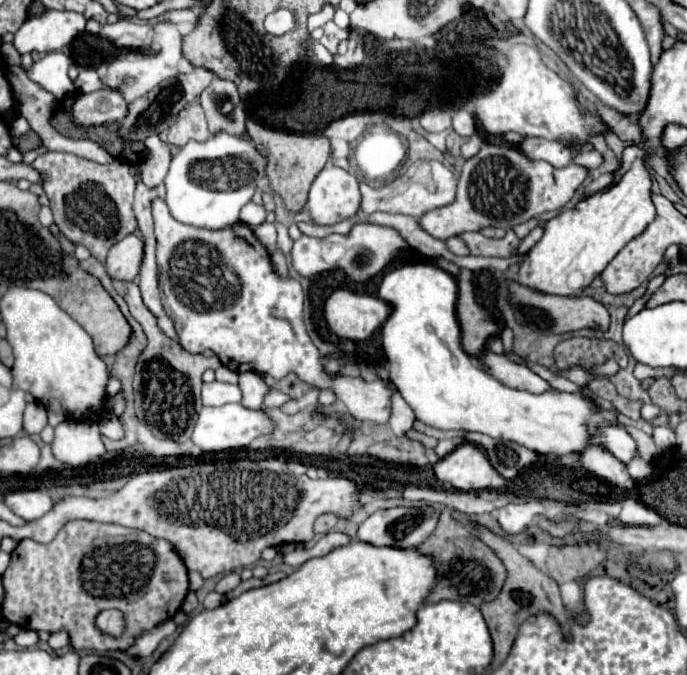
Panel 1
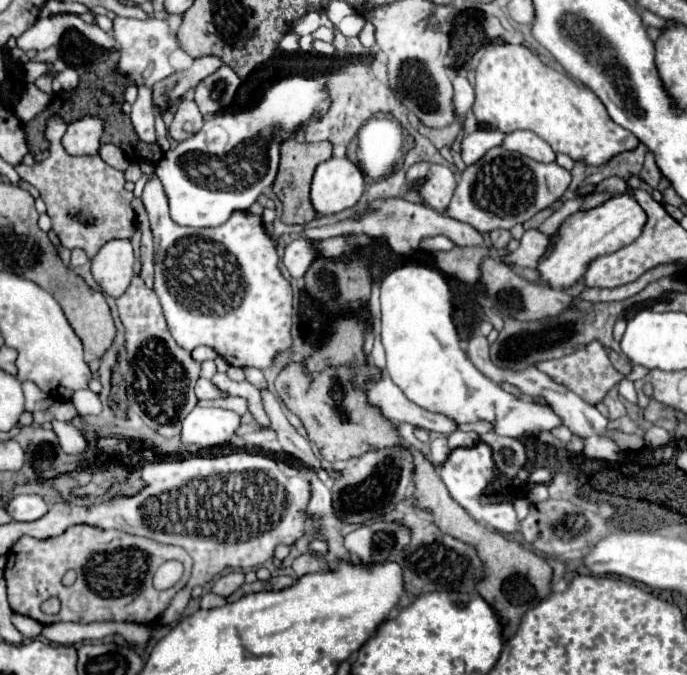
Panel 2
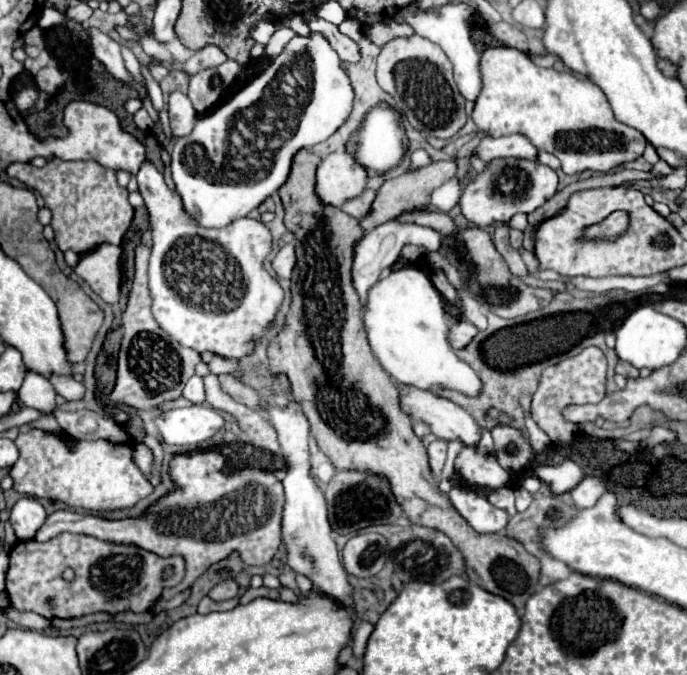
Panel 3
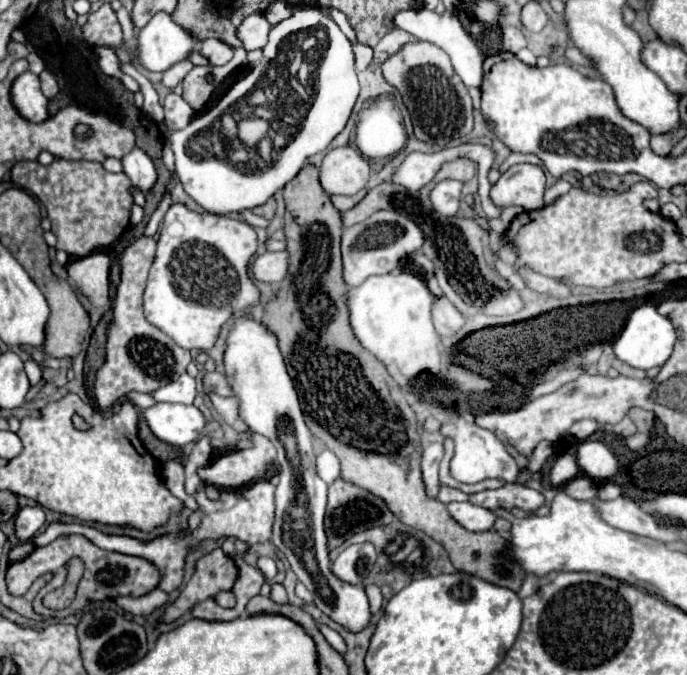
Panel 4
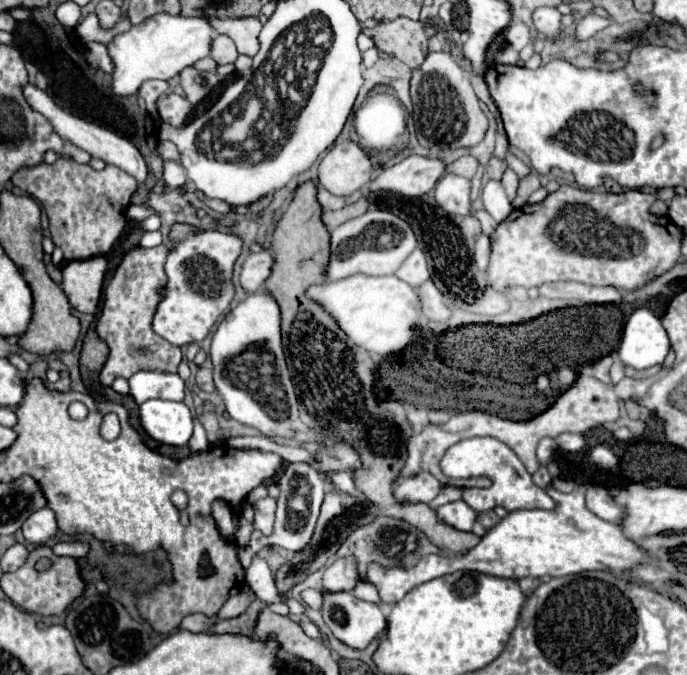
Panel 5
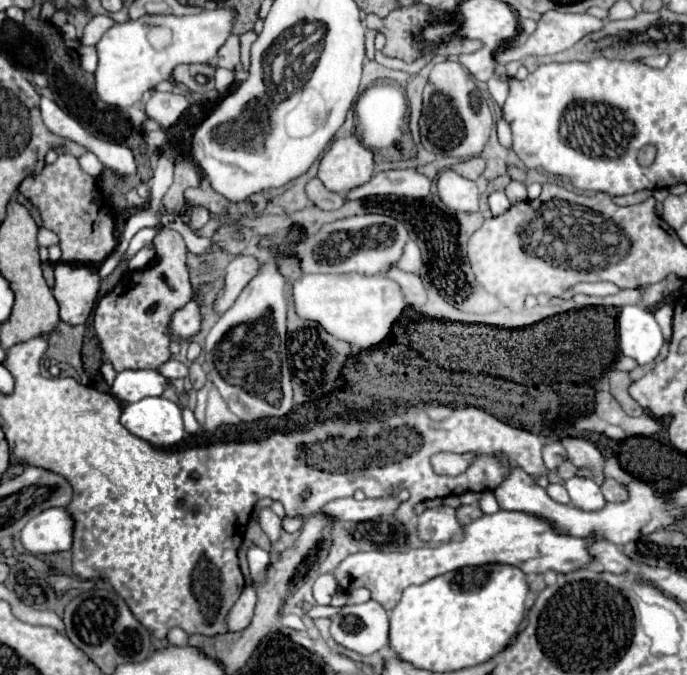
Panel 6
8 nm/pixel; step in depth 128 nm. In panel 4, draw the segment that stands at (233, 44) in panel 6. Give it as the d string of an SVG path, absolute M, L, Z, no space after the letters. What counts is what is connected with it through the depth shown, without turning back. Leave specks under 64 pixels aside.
M208 38L208 40L202 40L202 44L200 44L200 54L204 54L204 56L212 62L212 66L222 66L222 64L226 64L228 60L232 60L234 48L228 46L226 42L222 42L222 40Z

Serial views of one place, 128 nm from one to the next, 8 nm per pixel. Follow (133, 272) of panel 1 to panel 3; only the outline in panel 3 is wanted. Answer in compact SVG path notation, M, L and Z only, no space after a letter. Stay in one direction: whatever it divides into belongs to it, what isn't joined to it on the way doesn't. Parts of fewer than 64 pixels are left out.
M102 244L96 250L84 254L74 272L84 282L88 282L88 286L106 304L116 304L120 298L120 258L120 246Z

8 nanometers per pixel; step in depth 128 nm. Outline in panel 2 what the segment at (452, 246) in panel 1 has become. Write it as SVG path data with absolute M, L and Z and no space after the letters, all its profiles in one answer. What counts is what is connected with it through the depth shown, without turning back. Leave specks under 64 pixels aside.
M428 236L422 238L420 248L424 248L426 252L440 252L440 250L450 250L454 244L452 240L448 240L446 236Z

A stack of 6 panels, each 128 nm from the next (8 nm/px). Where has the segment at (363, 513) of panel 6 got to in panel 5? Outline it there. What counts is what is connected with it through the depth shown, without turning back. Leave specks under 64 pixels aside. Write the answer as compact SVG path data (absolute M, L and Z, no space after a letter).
M422 472L420 476L400 480L394 488L394 498L398 504L418 504L418 502L428 504L440 490L442 484L434 476Z

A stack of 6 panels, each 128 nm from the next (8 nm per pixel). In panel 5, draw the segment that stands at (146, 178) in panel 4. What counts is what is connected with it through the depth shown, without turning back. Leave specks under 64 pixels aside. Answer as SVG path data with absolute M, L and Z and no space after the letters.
M28 84L28 86L24 88L24 96L26 96L28 104L32 104L32 108L34 108L36 112L40 112L40 114L52 124L52 128L58 132L60 138L64 138L64 140L76 144L78 148L86 150L92 158L98 158L98 160L102 160L102 162L106 162L106 164L114 164L114 166L126 170L126 172L132 174L138 182L144 182L144 180L146 180L146 174L148 174L146 162L144 162L142 154L138 152L138 148L136 148L128 138L122 138L122 136L118 136L118 134L112 132L112 130L106 130L106 128L102 128L102 126L98 126L98 124L92 124L92 122L88 122L88 120L84 120L84 118L78 118L78 116L74 116L74 114L70 114L70 112L64 112L60 106L56 106L56 102L54 102L44 90L36 88L34 84Z

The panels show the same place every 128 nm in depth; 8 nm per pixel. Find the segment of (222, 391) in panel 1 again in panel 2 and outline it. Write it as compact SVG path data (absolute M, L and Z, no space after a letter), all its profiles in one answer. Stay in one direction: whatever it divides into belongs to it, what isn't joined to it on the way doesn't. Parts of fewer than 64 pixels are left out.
M198 378L198 382L196 382L196 388L194 388L194 392L196 392L196 398L198 400L214 400L214 398L224 398L224 394L210 382L210 380L206 380L206 378Z

